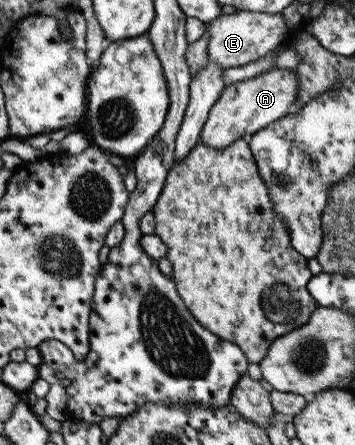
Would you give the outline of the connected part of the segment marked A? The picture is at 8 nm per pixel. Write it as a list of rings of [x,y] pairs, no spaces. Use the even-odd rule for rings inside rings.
[[[271,68],[259,76],[227,85],[209,112],[200,142],[209,148],[223,150],[244,135],[255,135],[275,120],[285,117],[297,101],[299,81],[294,70]]]

